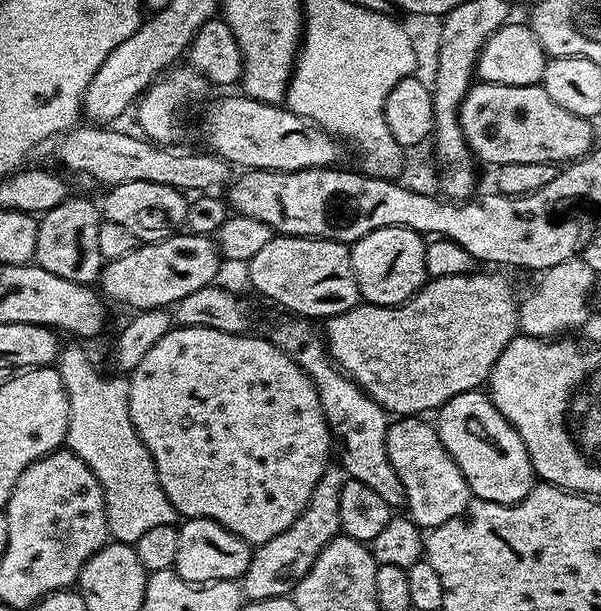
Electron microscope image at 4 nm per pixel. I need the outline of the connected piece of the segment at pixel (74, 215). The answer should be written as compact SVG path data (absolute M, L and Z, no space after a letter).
M75 194L61 201L61 205L42 212L35 229L34 262L41 269L49 269L49 273L57 273L57 277L65 277L65 281L98 284L105 262L97 242L100 222L100 204L96 200L94 203L91 199L82 199Z

